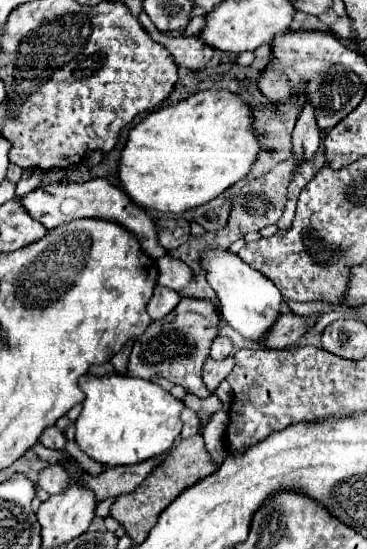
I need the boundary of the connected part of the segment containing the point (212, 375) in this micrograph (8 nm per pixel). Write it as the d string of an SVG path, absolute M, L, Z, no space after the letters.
M208 358L204 364L204 382L208 386L208 390L212 392L234 368L234 358L224 358L224 360L214 360Z

